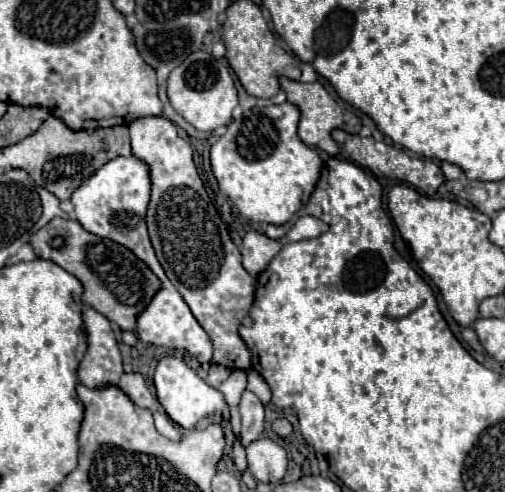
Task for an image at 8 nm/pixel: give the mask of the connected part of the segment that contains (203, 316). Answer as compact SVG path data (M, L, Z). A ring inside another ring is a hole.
M148 116L138 118L130 126L130 140L132 140L132 154L144 160L150 166L152 176L152 200L148 206L146 222L148 222L148 234L152 240L152 246L156 250L156 256L166 270L166 276L174 284L174 288L182 294L184 302L192 310L198 324L206 330L206 334L212 340L214 346L214 364L222 364L226 368L238 368L246 370L250 368L250 350L244 344L244 340L238 336L238 326L242 318L248 314L252 302L254 302L254 290L256 280L244 270L240 262L240 250L230 240L228 228L222 222L220 214L216 212L214 204L210 202L206 188L198 176L198 170L192 160L192 146L178 136L178 128L166 120L164 116Z

